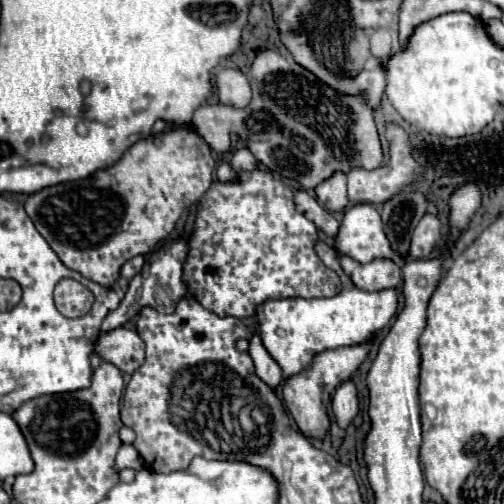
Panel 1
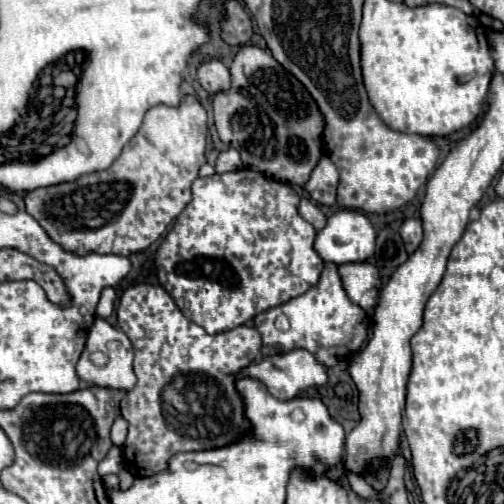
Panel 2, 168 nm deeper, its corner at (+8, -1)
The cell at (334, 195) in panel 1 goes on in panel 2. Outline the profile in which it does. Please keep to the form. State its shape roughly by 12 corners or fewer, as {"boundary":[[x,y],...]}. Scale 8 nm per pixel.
{"boundary":[[322,156],[304,190],[324,206],[336,202],[338,170]]}

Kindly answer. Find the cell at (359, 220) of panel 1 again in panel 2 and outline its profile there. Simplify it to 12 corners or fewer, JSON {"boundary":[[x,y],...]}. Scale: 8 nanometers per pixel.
{"boundary":[[340,210],[316,232],[324,262],[366,262],[376,232]]}

